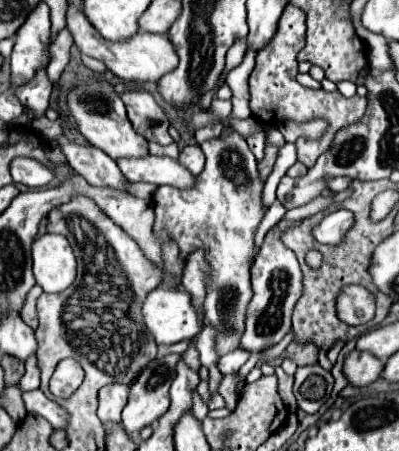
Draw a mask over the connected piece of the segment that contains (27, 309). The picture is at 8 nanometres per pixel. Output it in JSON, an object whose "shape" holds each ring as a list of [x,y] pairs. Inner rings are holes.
{"shape":[[[36,284],[36,286],[30,290],[30,294],[26,296],[26,302],[22,304],[20,318],[22,318],[30,328],[36,328],[36,326],[38,326],[38,318],[36,318],[36,300],[38,300],[38,296],[40,296],[42,292],[44,292],[44,290]]]}

